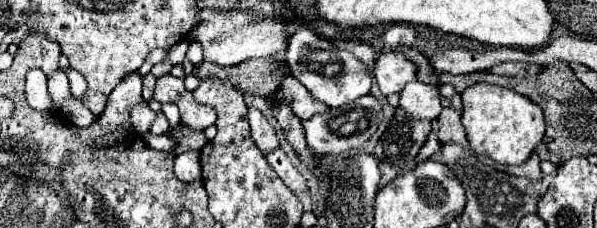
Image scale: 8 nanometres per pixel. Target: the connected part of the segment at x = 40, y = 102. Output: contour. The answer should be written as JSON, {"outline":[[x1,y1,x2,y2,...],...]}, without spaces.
{"outline":[[33,69,31,73,27,73,27,85,25,85,25,95,27,95,27,103,35,109,51,109,51,111,59,111,59,107,53,103,53,99,49,97,47,91,47,77,43,75,43,71]]}

